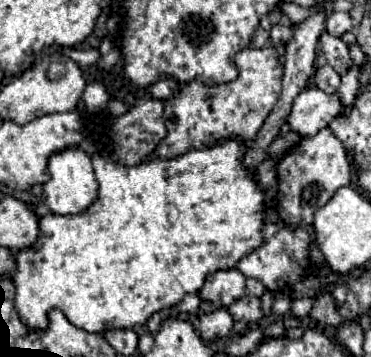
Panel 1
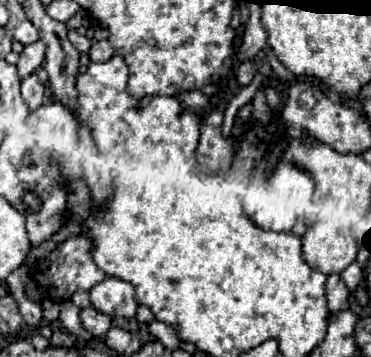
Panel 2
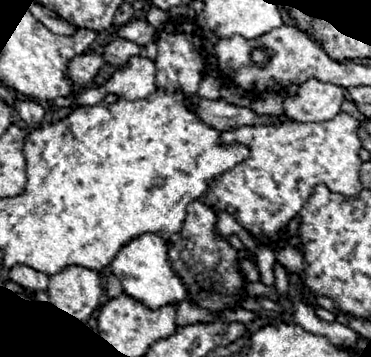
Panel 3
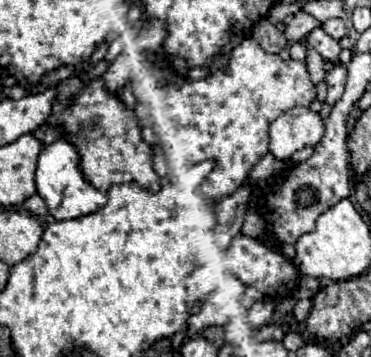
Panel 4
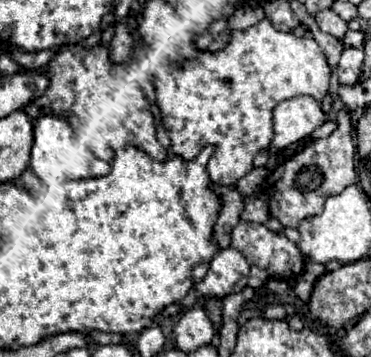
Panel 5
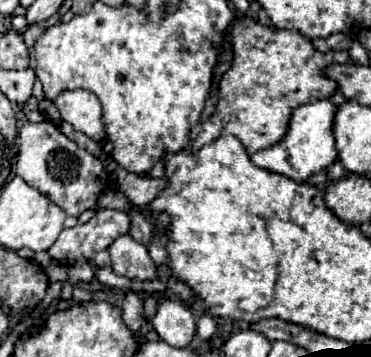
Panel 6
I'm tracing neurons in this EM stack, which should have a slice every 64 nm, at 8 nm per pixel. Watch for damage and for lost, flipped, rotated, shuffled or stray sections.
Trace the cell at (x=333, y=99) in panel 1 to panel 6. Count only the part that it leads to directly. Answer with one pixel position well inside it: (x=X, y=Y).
(x=82, y=109)

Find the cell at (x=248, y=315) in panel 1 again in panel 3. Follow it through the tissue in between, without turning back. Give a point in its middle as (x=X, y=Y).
(x=119, y=50)

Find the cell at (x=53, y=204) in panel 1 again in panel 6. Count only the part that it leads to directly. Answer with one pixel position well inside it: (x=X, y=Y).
(x=309, y=147)

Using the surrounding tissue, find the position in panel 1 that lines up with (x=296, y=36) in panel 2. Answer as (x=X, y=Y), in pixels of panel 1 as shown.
(x=68, y=10)

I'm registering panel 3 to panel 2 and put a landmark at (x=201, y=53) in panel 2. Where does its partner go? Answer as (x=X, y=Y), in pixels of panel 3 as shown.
(x=316, y=262)

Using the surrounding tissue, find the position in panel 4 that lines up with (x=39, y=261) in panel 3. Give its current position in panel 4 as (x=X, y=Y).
(x=20, y=284)

